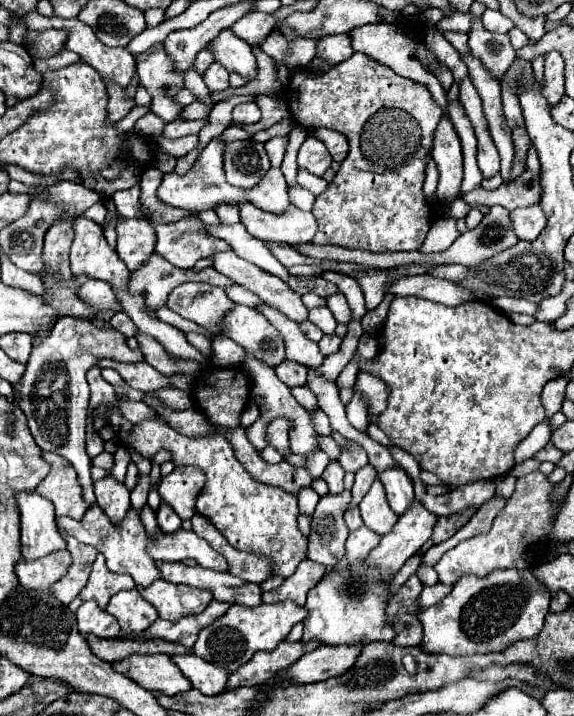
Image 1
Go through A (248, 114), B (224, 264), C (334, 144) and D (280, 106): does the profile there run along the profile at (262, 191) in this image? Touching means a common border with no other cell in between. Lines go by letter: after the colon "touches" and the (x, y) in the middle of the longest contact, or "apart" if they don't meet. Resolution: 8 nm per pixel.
A: apart
B: apart
C: apart
D: apart

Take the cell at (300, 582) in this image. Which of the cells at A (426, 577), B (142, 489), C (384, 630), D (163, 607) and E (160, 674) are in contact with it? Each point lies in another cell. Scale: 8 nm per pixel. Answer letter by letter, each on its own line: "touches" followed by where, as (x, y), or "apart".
A: apart
B: apart
C: touches (314, 586)
D: apart
E: apart

